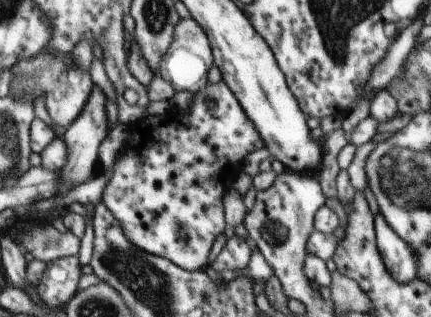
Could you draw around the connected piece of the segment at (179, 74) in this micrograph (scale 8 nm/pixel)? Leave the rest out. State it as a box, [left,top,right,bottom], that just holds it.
[156,19,214,93]

